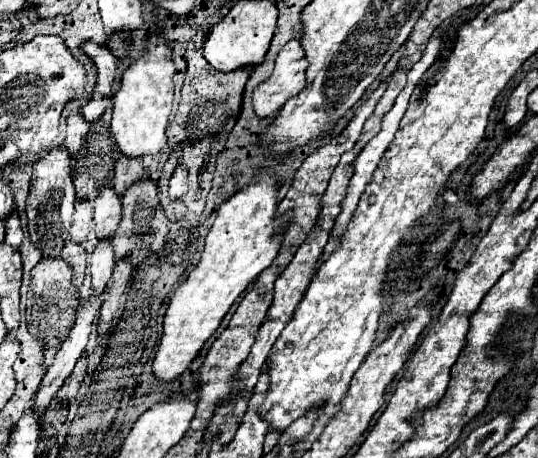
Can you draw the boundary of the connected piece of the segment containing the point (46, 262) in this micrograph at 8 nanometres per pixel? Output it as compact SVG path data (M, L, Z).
M44 257L34 269L32 269L32 281L28 289L28 301L26 301L26 323L28 331L36 335L36 339L46 349L56 349L70 333L76 309L80 303L80 289L72 287L72 269L58 257Z

